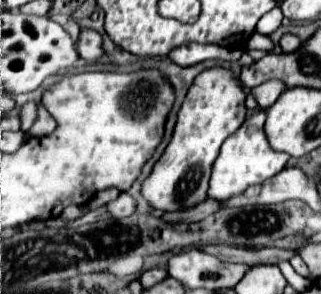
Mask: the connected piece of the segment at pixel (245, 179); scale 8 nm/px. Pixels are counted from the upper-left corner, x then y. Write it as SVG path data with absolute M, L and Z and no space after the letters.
M260 109L260 111L252 113L250 117L246 117L246 121L240 125L240 129L236 133L232 133L228 137L228 141L224 141L224 145L220 149L220 157L216 159L216 165L214 165L212 177L210 177L210 189L208 189L210 199L220 201L220 199L228 199L232 195L240 195L246 187L262 183L286 167L290 155L274 151L268 145L268 139L264 135L264 121L266 121L266 113L264 113L264 109Z

